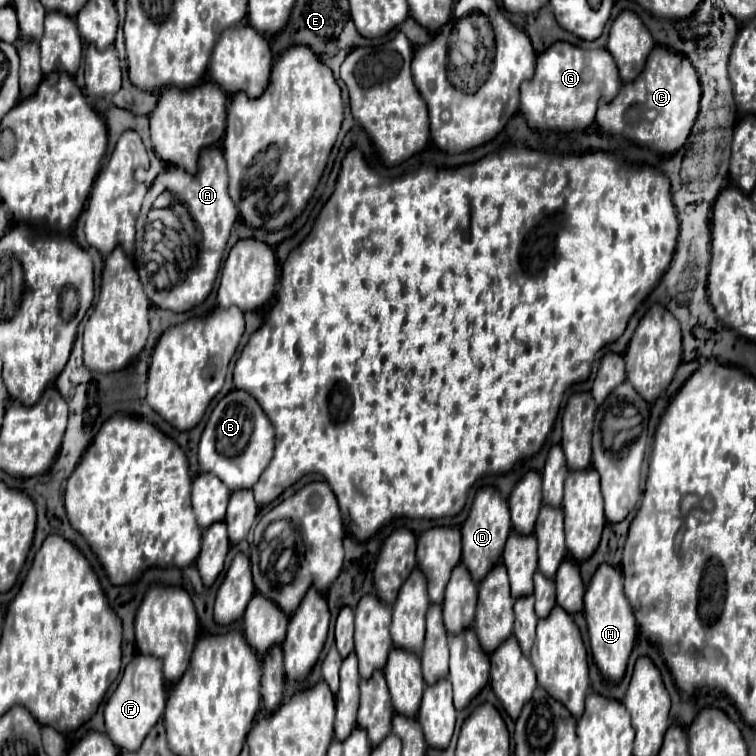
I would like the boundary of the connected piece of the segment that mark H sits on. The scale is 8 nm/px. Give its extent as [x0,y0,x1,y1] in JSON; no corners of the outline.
[584,564,638,682]

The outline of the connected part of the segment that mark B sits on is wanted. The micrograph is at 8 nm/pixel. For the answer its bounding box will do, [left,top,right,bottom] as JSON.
[198,390,274,492]

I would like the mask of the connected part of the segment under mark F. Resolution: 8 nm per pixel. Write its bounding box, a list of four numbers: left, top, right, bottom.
[104,652,166,750]

